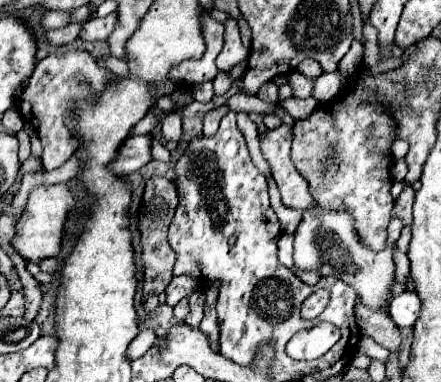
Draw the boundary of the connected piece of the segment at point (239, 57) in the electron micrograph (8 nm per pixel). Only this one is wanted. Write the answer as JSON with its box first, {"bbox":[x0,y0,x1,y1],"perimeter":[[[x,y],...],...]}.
{"bbox":[216,17,248,71],"perimeter":[[[228,17],[224,21],[224,27],[226,27],[226,33],[224,33],[224,49],[222,53],[218,55],[216,59],[216,65],[218,65],[218,71],[230,71],[236,63],[242,63],[244,57],[248,55],[248,49],[242,45],[240,41],[240,31],[238,31],[238,23],[234,17]]]}

